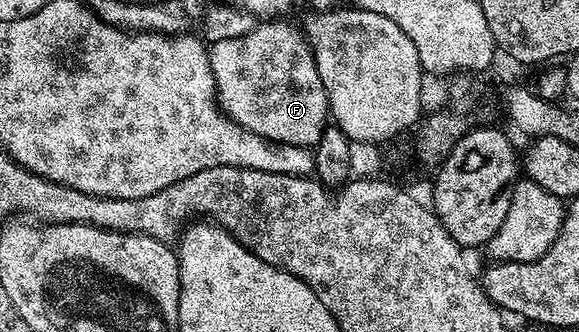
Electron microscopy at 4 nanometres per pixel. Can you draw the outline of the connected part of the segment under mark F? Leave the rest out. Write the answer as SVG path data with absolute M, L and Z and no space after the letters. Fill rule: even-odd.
M259 22L243 37L227 38L210 45L211 70L215 79L215 99L220 108L245 130L272 140L277 144L292 144L311 148L318 144L321 134L328 127L329 113L325 86L317 74L311 48L298 31L285 22Z

